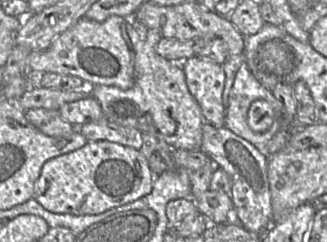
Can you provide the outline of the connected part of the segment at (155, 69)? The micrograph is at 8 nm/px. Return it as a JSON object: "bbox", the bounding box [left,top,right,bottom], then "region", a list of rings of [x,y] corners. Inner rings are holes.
{"bbox":[91,29,205,151],"region":[[[142,29],[135,56],[135,81],[130,89],[94,85],[91,96],[100,104],[103,118],[107,121],[135,128],[141,134],[152,134],[174,150],[201,151],[205,120],[199,104],[187,87],[181,65],[156,53],[156,45],[162,37],[157,30]]]}

